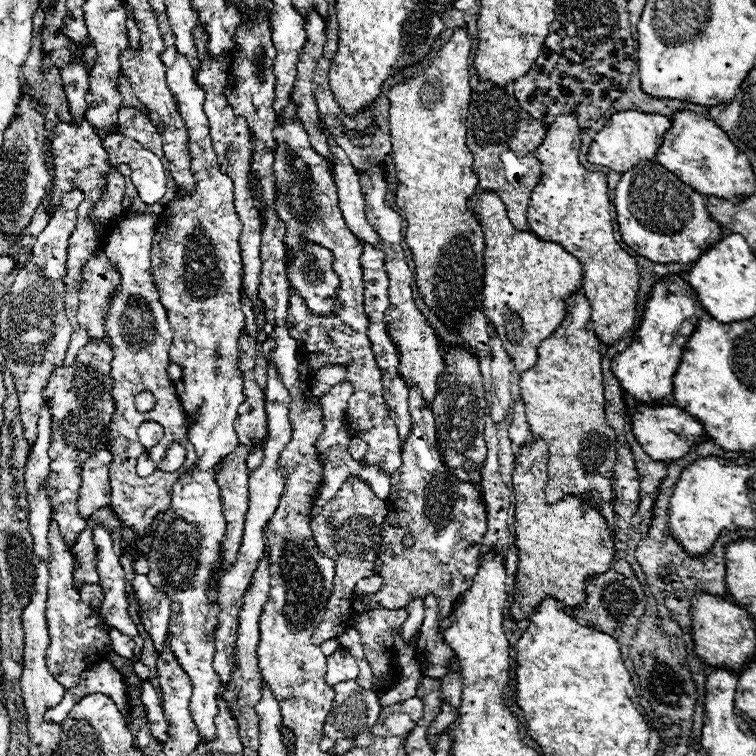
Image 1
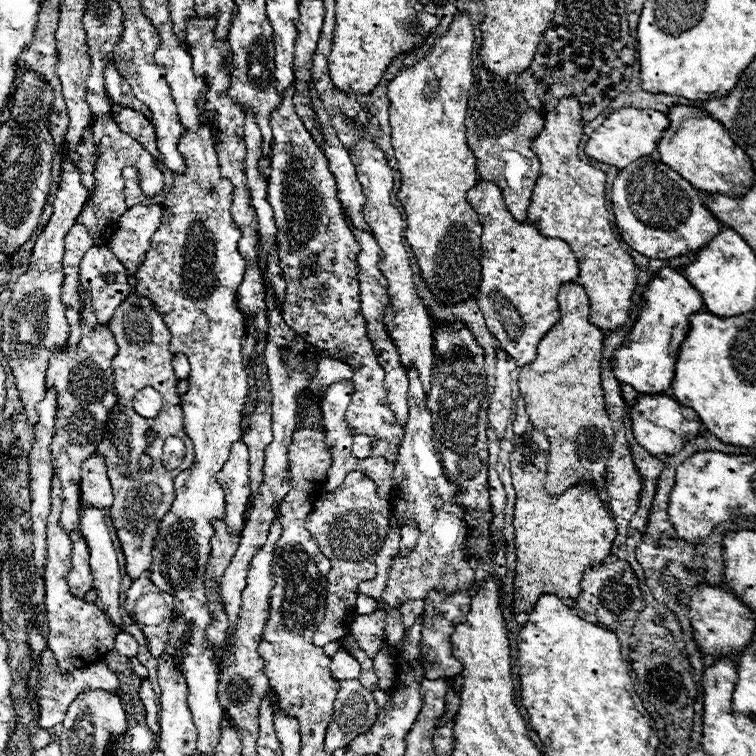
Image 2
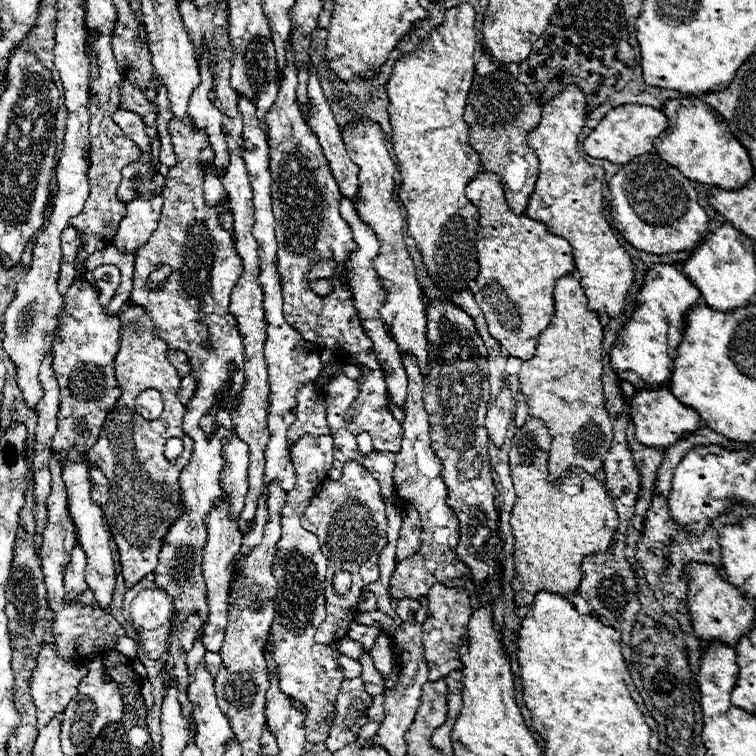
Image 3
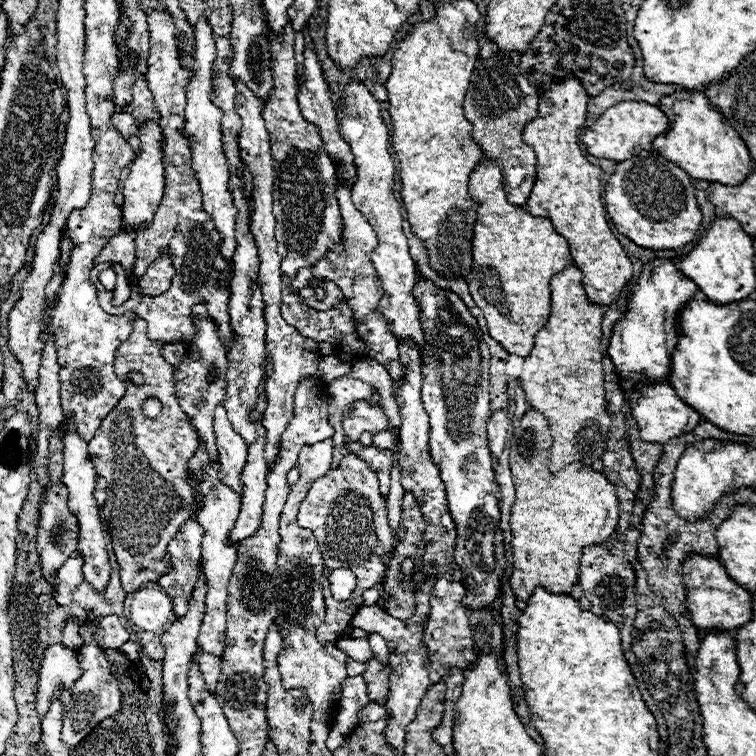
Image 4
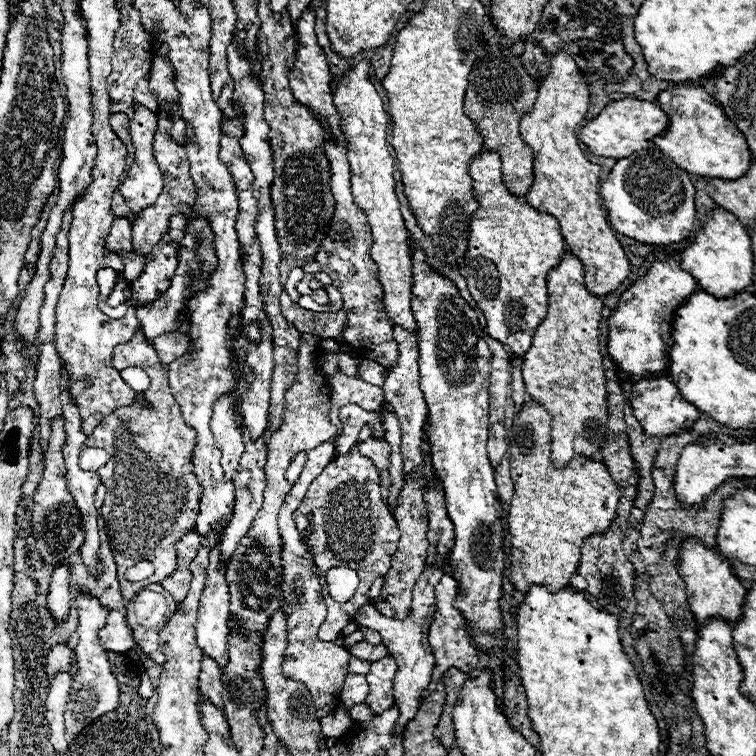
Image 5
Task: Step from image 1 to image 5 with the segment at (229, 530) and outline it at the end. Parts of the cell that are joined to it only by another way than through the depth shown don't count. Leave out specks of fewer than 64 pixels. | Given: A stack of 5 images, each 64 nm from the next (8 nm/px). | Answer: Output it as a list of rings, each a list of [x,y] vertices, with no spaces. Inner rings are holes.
[[[226,392],[216,400],[214,412],[212,412],[212,434],[216,438],[216,446],[220,446],[222,452],[222,468],[226,478],[234,478],[240,456],[244,452],[242,442],[242,430],[236,422],[236,410],[232,406],[232,394]]]

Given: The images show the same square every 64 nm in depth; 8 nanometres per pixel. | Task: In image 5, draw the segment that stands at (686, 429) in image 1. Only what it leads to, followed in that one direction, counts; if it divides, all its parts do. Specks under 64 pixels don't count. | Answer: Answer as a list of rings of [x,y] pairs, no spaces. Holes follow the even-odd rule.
[[[660,374],[656,378],[648,378],[648,380],[640,380],[640,382],[632,384],[630,404],[632,404],[632,414],[644,426],[644,432],[648,436],[678,434],[678,432],[690,428],[696,422],[696,418],[700,418],[700,410],[682,398],[680,390],[676,388],[676,384],[666,374]]]

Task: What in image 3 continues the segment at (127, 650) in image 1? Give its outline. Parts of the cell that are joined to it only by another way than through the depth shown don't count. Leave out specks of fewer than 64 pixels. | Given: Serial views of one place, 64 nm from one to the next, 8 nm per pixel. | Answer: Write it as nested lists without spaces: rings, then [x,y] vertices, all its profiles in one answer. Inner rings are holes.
[[[128,636],[120,638],[120,642],[118,642],[118,646],[116,646],[116,648],[118,648],[118,650],[120,650],[120,654],[124,654],[126,658],[136,658],[138,644],[136,644],[132,638],[128,638]]]

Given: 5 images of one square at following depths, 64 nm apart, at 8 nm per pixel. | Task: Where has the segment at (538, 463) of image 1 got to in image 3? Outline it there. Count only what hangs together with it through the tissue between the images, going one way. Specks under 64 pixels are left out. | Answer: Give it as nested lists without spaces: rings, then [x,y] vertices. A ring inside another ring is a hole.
[[[530,418],[522,428],[516,430],[510,446],[510,470],[512,482],[516,490],[516,504],[512,508],[512,534],[514,534],[514,566],[516,576],[512,578],[514,590],[514,604],[516,606],[530,606],[534,594],[538,590],[554,592],[560,596],[568,596],[578,590],[578,582],[582,578],[580,566],[586,554],[604,552],[616,530],[618,530],[618,512],[614,508],[614,498],[610,490],[592,474],[580,468],[570,468],[564,472],[558,482],[548,480],[548,450],[550,450],[550,434],[548,428],[540,418]]]

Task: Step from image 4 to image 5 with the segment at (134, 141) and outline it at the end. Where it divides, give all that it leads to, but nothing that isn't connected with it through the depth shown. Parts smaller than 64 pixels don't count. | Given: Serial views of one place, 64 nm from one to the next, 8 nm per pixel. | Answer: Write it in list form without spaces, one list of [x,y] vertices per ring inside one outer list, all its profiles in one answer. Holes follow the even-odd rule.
[[[112,114],[110,116],[110,126],[112,126],[112,130],[116,132],[116,136],[126,144],[126,148],[132,148],[132,144],[130,144],[130,136],[128,136],[128,132],[126,132],[126,126],[128,126],[128,116],[126,114]]]

